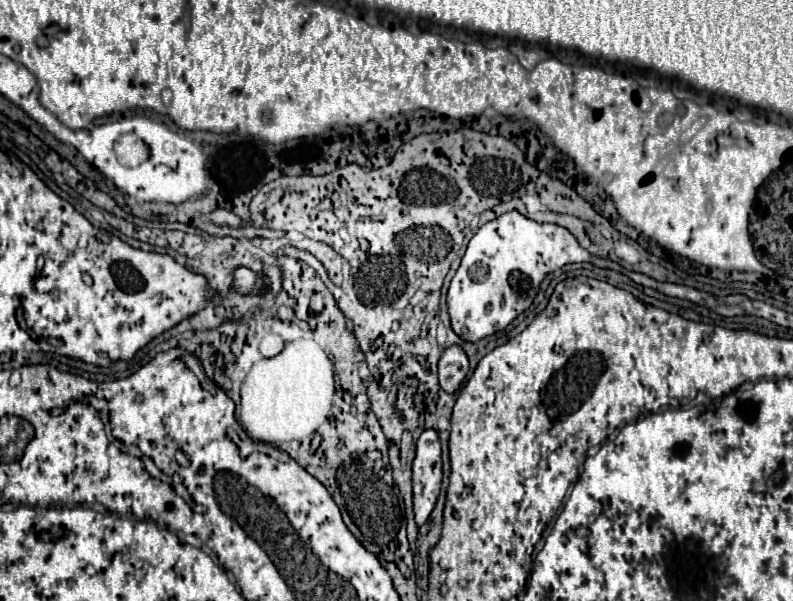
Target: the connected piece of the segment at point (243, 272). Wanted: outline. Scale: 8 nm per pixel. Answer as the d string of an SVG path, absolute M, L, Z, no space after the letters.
M240 268L234 274L234 286L242 294L252 292L254 288L262 288L262 284L264 284L264 278L258 276L258 274L254 274L254 272L250 272L250 270L246 270L246 268Z

